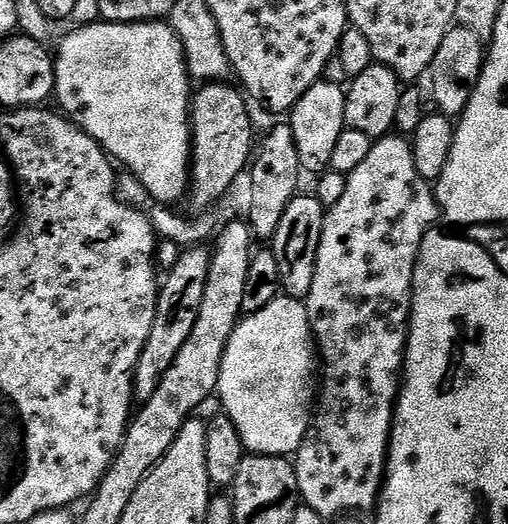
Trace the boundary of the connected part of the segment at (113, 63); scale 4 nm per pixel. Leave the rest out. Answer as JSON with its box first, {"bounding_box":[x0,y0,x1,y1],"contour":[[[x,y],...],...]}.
{"bounding_box":[54,21,192,203],"contour":[[[97,21],[87,27],[78,27],[58,47],[58,55],[54,59],[54,95],[58,99],[67,119],[75,123],[81,131],[88,133],[101,145],[103,151],[110,156],[115,164],[123,163],[129,174],[135,175],[147,190],[149,198],[155,203],[178,203],[187,198],[190,190],[190,161],[192,158],[192,78],[186,67],[185,50],[180,37],[166,21],[147,21],[144,23],[108,23]]]}

